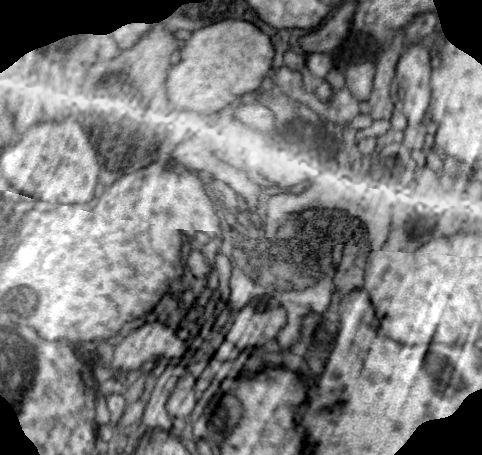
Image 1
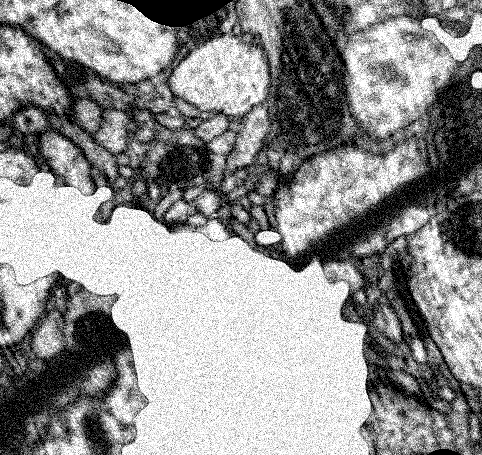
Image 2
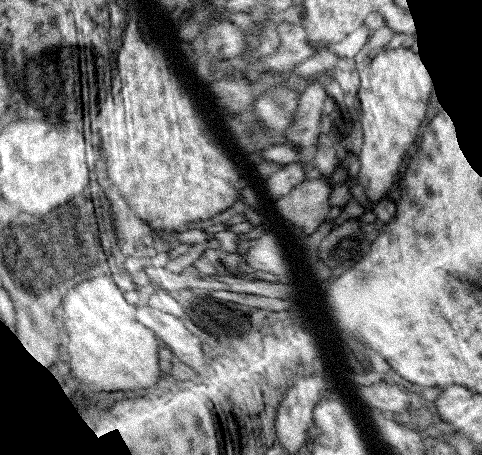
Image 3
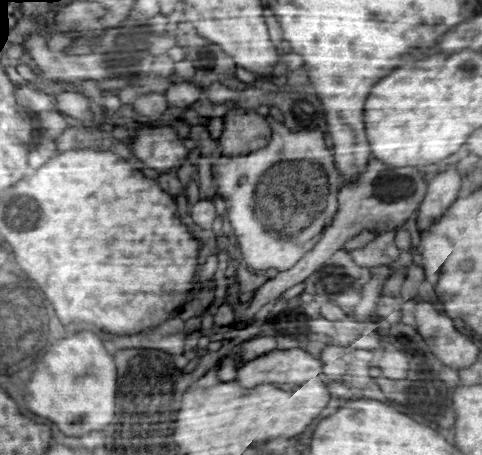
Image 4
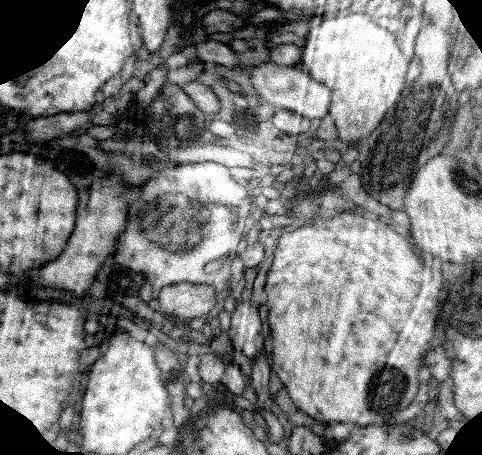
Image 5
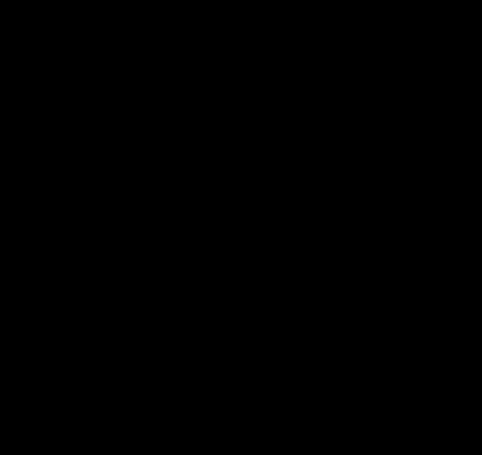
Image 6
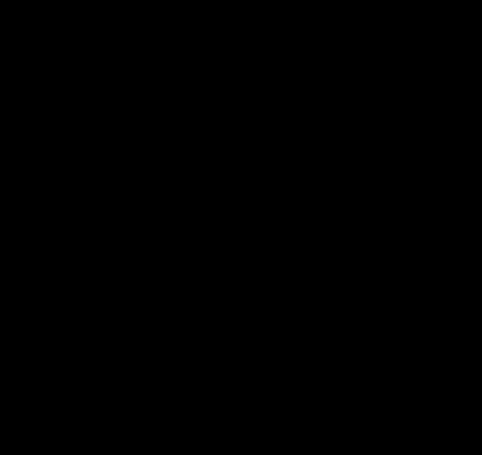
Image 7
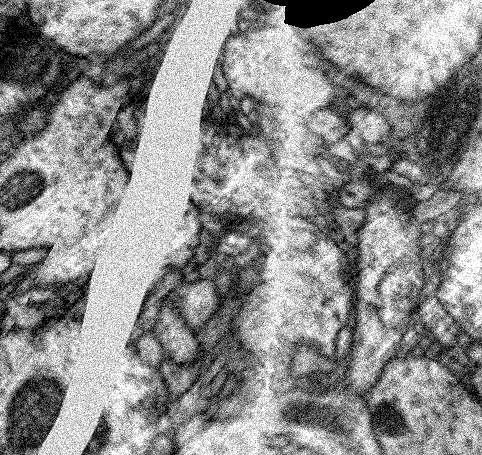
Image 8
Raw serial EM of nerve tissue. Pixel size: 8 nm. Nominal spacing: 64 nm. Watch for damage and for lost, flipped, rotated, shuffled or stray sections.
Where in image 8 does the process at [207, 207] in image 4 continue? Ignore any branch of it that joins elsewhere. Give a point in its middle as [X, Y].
[234, 243]

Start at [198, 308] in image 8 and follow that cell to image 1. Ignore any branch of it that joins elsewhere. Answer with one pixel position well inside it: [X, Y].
[148, 342]

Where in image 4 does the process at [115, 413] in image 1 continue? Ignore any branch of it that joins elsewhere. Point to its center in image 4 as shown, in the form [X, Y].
[71, 103]

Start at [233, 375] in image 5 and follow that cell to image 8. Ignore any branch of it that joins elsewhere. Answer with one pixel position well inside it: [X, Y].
[148, 349]

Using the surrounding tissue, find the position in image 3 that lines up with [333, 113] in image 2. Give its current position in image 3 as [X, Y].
[90, 202]

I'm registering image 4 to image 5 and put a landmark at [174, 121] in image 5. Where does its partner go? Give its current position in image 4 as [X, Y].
[337, 283]

